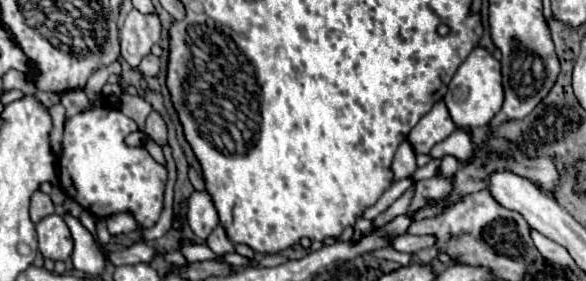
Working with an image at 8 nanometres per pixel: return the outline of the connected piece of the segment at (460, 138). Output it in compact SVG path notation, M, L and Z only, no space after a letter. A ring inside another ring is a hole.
M458 128L446 140L442 140L430 150L430 158L442 158L446 154L452 154L458 158L460 164L468 164L472 160L472 152L474 152L472 138L464 130Z

